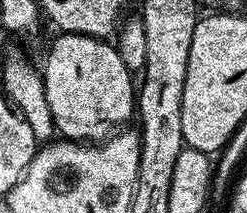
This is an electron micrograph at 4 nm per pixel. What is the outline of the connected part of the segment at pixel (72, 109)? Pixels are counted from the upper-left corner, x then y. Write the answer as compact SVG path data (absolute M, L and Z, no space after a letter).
M58 33L55 38L46 53L46 66L40 69L55 130L75 143L101 142L135 116L135 78L109 40L75 33Z

